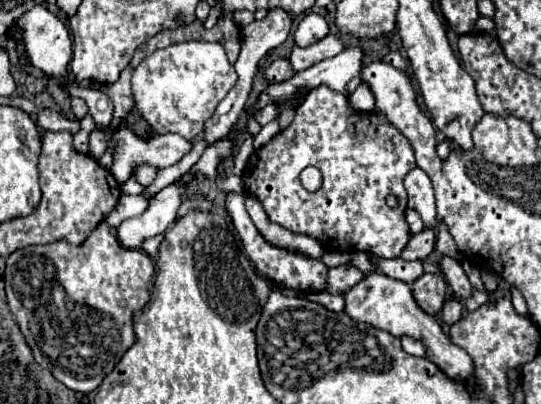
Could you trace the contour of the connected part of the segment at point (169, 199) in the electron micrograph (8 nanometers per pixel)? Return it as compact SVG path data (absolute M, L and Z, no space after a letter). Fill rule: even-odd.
M175 183L159 191L139 217L125 219L117 227L119 243L127 249L141 249L147 239L165 233L177 219L177 209L183 201L187 187L189 187L187 183L185 185Z

